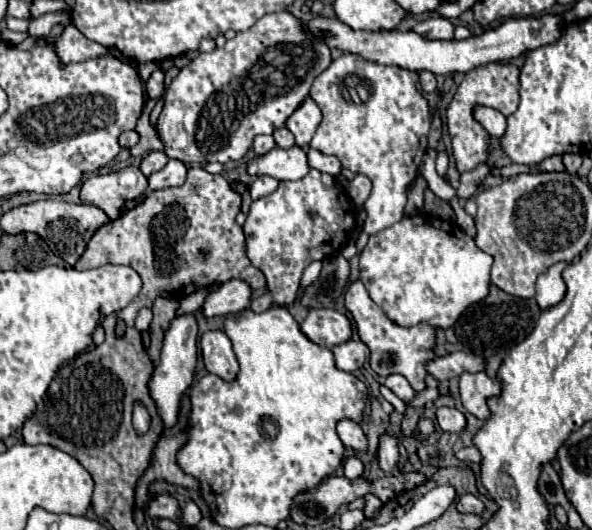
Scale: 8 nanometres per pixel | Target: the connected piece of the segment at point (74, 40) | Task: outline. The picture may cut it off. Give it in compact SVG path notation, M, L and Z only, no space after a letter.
M73 24L65 26L65 30L53 38L45 40L43 36L37 38L39 46L53 46L53 50L59 54L61 62L85 62L91 58L103 58L109 54L109 50L93 40L87 40Z

